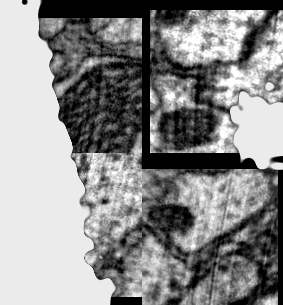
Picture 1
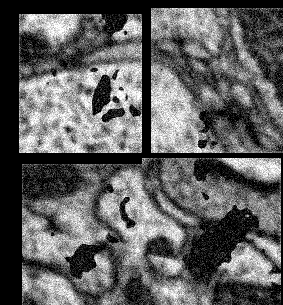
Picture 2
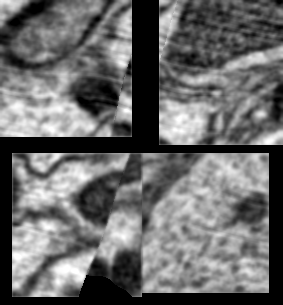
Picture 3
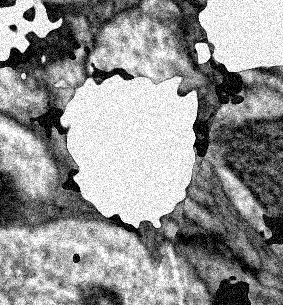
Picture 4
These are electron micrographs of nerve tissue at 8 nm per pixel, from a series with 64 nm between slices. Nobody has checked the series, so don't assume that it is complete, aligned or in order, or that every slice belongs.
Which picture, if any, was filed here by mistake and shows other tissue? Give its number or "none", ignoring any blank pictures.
none

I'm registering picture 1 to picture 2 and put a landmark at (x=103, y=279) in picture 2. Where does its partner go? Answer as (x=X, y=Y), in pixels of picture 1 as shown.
(x=231, y=93)

